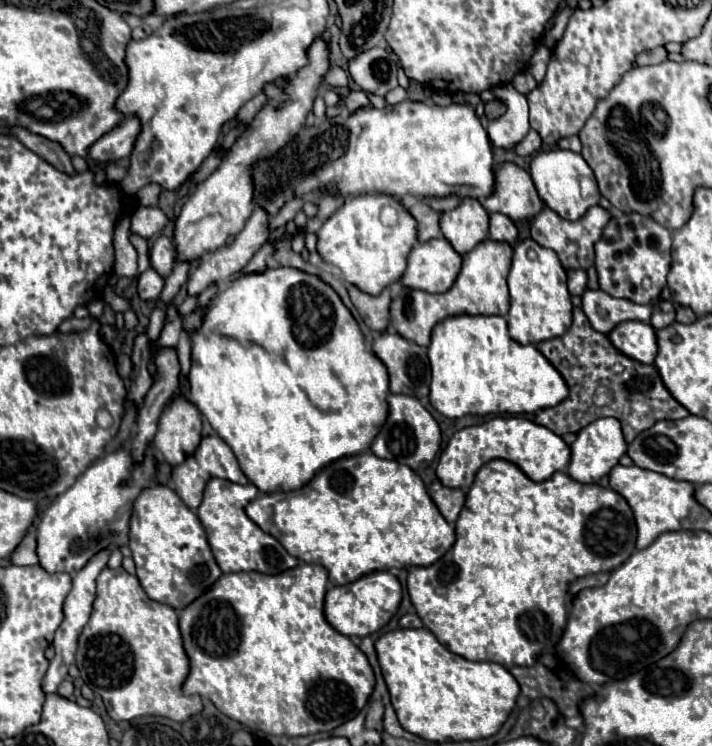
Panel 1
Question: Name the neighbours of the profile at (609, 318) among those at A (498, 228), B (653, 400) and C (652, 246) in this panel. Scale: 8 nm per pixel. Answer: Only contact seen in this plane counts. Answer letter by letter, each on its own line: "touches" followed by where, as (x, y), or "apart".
A: apart
B: touches (588, 320)
C: touches (623, 298)

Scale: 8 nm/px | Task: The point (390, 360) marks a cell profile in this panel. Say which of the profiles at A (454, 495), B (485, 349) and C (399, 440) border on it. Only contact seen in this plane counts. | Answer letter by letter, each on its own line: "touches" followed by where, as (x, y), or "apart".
A: apart
B: touches (430, 372)
C: touches (406, 394)

